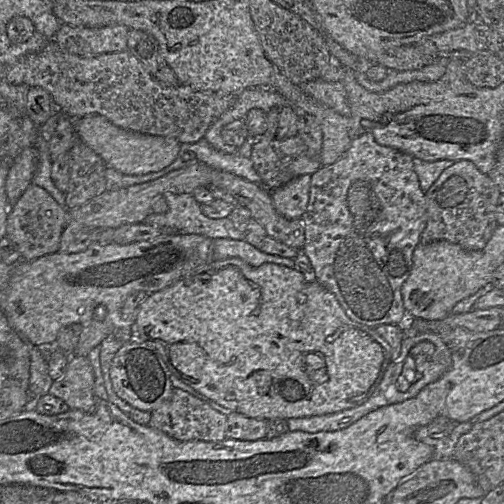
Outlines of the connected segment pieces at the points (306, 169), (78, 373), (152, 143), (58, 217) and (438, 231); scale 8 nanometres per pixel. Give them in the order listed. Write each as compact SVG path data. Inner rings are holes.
M298 135L284 140L253 139L250 159L262 186L269 191L299 176L312 175L321 167L319 160L309 155L306 144Z
M72 354L64 374L53 381L48 393L62 399L69 409L91 410L96 402L95 382L87 357Z
M89 114L83 118L74 119L74 127L76 131L76 140L81 140L94 150L103 159L107 168L113 168L125 175L144 175L151 172L158 172L172 164L176 160L180 150L181 143L175 138L123 129L100 114Z
M31 183L9 209L6 236L17 245L21 260L32 261L59 251L60 236L67 223L67 209L45 189Z
M455 161L451 166L443 170L424 194L426 198L427 220L420 236L419 243L421 244L445 240L459 245L463 250L476 251L485 247L494 230L499 225L496 221L495 208L501 193L492 179L480 172L471 161Z

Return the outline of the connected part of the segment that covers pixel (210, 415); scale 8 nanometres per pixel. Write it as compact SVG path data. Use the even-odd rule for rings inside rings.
M174 387L171 397L151 412L148 425L179 441L218 442L226 439L226 423L226 415L188 392Z

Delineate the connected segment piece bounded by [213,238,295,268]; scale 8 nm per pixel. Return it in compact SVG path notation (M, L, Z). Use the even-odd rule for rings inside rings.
M213 239L213 260L228 258L239 258L253 267L259 267L265 263L295 267L294 259L264 253L245 240Z

